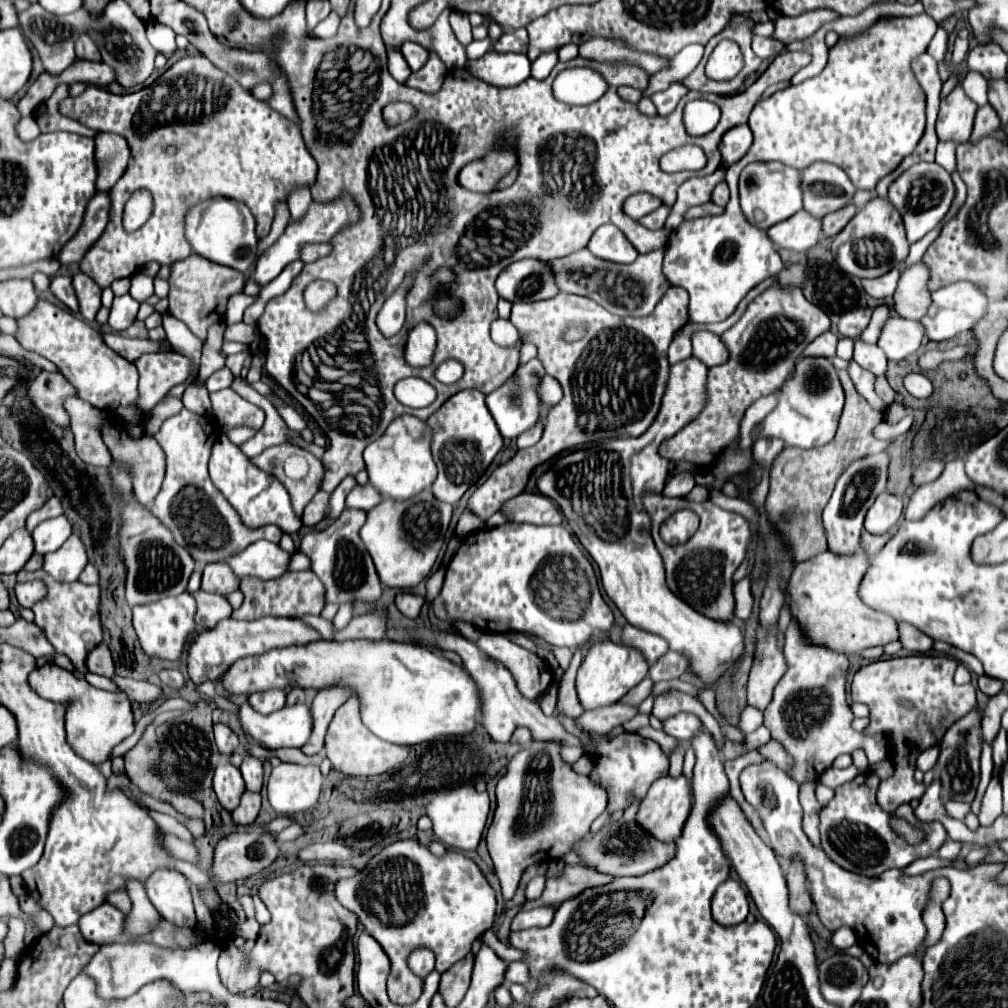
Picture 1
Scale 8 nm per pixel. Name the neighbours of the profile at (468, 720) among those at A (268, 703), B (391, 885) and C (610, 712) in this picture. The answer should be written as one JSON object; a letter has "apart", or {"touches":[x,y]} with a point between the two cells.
{"A":{"touches":[268,689]},"B":"apart","C":"apart"}

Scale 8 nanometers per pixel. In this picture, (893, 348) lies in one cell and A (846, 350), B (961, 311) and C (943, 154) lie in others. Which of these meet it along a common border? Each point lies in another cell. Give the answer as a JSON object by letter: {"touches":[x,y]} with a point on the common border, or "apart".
{"A":"apart","B":{"touches":[923,329]},"C":"apart"}

